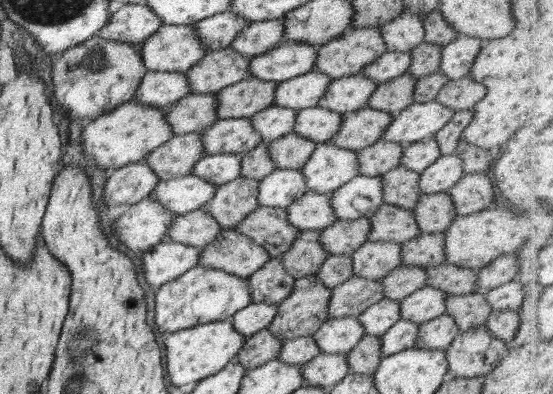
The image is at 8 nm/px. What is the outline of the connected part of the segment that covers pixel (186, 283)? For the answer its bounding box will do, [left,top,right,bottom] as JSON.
[154,265,251,333]

